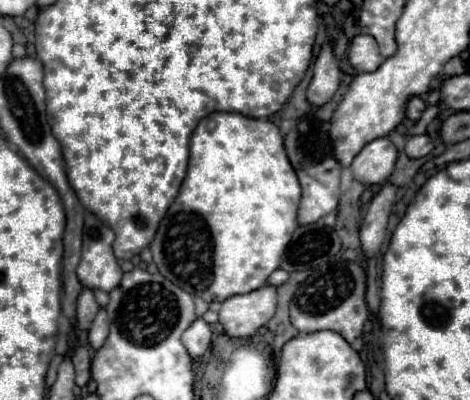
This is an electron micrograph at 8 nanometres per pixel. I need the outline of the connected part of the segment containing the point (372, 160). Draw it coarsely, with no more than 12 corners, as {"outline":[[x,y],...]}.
{"outline":[[383,137],[367,143],[351,171],[363,185],[389,179],[395,145]]}

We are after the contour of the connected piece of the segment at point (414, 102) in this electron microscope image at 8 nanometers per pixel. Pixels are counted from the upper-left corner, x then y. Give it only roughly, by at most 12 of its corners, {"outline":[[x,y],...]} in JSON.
{"outline":[[413,97],[407,103],[407,117],[417,121],[425,111],[425,101]]}

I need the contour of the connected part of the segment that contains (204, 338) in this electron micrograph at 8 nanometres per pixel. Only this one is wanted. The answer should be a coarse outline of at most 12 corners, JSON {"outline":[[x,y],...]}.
{"outline":[[201,317],[183,331],[181,341],[193,359],[211,345],[211,329]]}

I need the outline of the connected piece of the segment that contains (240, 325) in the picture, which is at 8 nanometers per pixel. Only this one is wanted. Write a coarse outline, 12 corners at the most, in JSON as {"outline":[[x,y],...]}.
{"outline":[[277,289],[225,299],[219,323],[249,339],[275,315]]}

